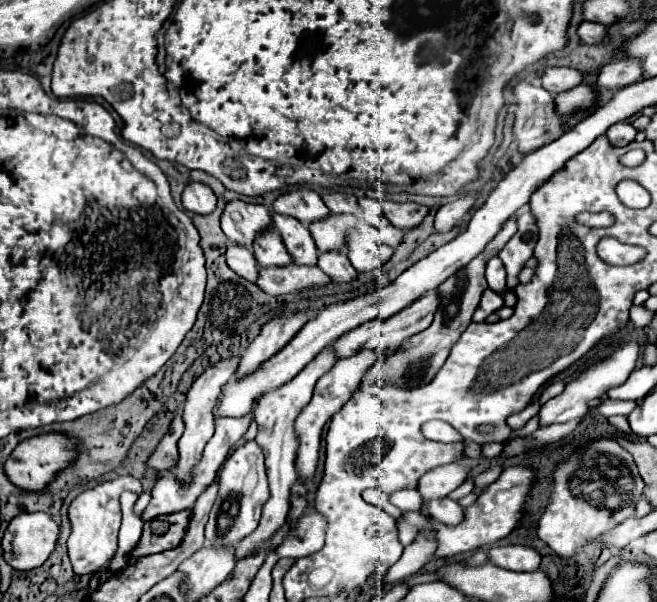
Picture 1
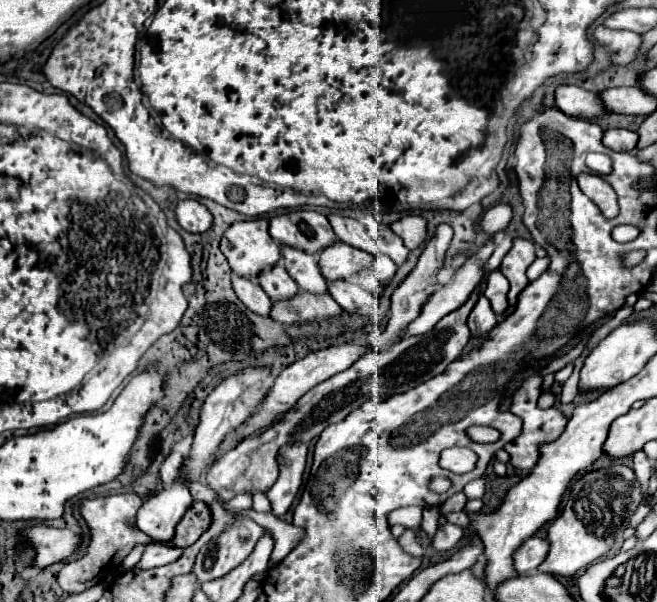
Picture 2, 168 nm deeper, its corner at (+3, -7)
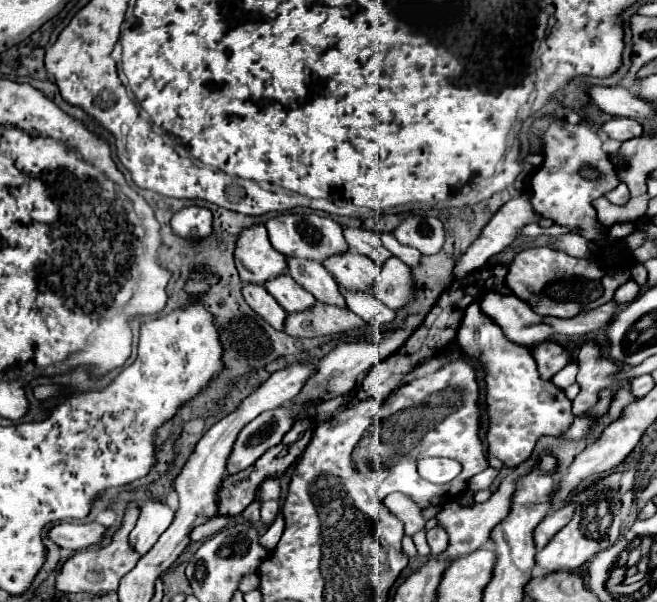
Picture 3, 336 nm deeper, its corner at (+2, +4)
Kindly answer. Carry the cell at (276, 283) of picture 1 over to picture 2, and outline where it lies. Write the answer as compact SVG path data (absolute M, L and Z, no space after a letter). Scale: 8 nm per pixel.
M301 292L293 302L275 302L271 308L271 318L279 324L311 324L339 318L341 314L341 306L329 294L315 296Z

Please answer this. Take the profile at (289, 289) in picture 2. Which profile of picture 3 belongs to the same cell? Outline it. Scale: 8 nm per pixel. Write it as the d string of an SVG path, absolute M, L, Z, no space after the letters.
M286 273L278 275L278 279L270 279L270 283L264 283L264 287L286 309L286 313L304 311L316 303L314 295L302 291L302 287L298 287L298 283L294 283L294 279Z

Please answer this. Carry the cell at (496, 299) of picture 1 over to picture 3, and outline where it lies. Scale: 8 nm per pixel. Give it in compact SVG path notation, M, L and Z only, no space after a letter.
M480 303L468 305L456 337L458 337L460 349L464 349L466 355L478 357L486 369L486 405L488 405L488 417L490 417L488 453L492 457L498 457L508 467L518 467L520 463L530 459L530 455L536 447L536 441L542 435L554 435L556 437L556 435L562 435L562 431L566 431L572 425L572 419L574 419L572 401L564 395L562 389L556 389L550 381L544 381L538 375L538 365L536 365L536 359L532 357L530 349L516 345L516 343L510 343L504 337L502 329L480 309Z

